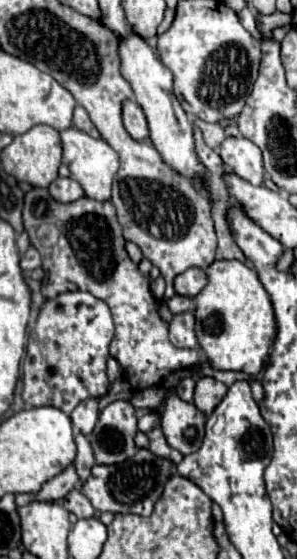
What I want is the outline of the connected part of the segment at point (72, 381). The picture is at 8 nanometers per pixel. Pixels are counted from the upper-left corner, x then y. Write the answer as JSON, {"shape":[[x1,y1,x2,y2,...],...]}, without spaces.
{"shape":[[63,292,41,306,41,314,31,332,27,358,23,364,23,400,29,406,55,406,65,414,89,396,105,396,109,380,105,376,113,320,105,302,89,292]]}

